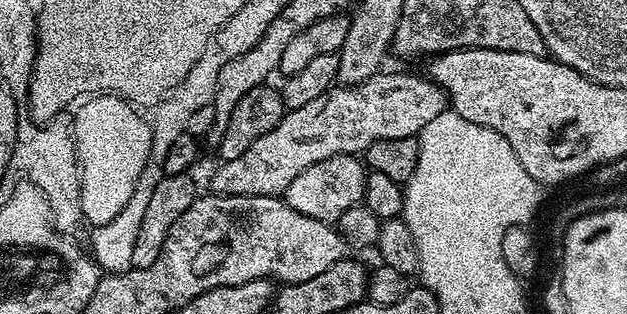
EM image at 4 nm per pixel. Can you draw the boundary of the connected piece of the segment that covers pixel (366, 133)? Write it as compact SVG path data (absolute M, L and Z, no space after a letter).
M399 71L380 73L359 83L356 87L336 85L321 97L309 101L309 105L290 108L265 137L259 137L241 153L241 157L233 157L219 163L217 173L213 177L210 190L217 195L274 195L282 196L293 177L297 173L305 173L309 165L317 161L325 161L338 155L359 155L366 153L369 145L377 141L387 141L397 137L418 136L419 132L433 121L442 111L448 110L447 95L442 87L432 81L426 74L402 75Z

